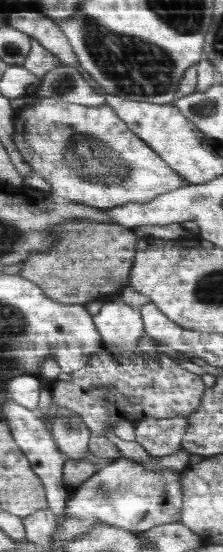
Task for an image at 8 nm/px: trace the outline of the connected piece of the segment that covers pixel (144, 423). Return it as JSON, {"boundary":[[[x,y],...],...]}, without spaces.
{"boundary":[[[187,416],[143,418],[134,427],[135,441],[152,456],[166,456],[181,449],[181,440],[189,426]]]}

